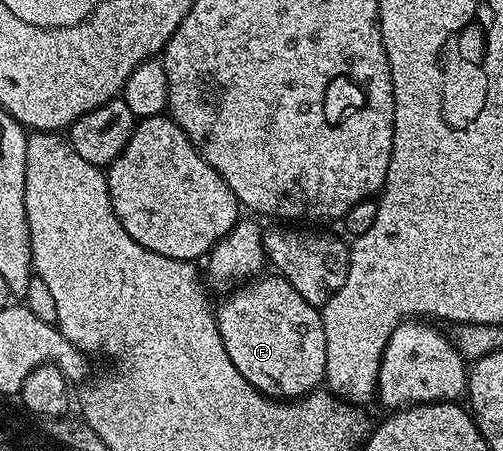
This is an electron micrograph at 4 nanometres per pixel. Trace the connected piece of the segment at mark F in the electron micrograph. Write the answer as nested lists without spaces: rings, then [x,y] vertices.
[[[278,274],[258,275],[240,286],[221,305],[216,305],[215,319],[217,329],[223,338],[223,346],[227,350],[227,358],[235,362],[235,370],[255,386],[264,396],[272,396],[275,400],[296,400],[308,392],[320,389],[325,379],[327,366],[327,338],[323,334],[323,322],[319,308],[307,302],[298,290]]]

